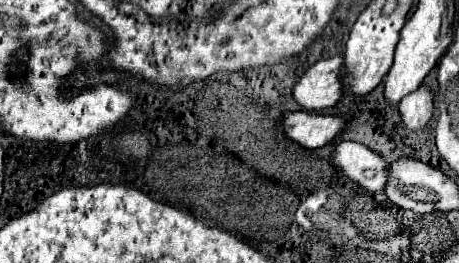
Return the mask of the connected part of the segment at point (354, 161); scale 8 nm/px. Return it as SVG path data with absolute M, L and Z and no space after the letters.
M339 141L333 147L333 165L357 185L375 191L385 191L389 177L389 161L367 145L353 141Z

